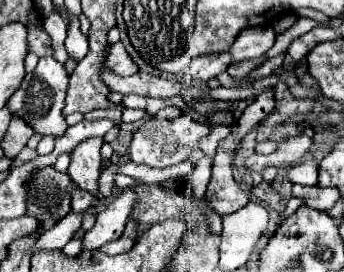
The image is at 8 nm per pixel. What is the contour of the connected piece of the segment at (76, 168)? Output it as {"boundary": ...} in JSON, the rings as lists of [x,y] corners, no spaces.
{"boundary":[[[102,137],[80,141],[76,145],[76,149],[70,151],[70,159],[72,161],[70,161],[70,167],[68,167],[70,179],[78,187],[90,191],[96,199],[102,197],[102,195],[96,193],[96,187],[98,187],[96,181],[98,181],[98,175],[100,175],[98,169],[100,169],[100,161],[102,161],[102,157],[100,157],[102,143],[104,143]]]}

